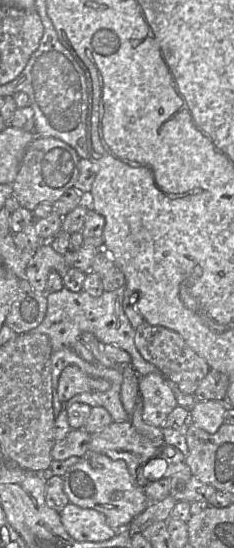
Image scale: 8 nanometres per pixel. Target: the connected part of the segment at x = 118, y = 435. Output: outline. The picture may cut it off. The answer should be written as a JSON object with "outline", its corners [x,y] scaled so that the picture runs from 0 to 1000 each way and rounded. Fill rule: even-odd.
{"outline":[[[560,768],[479,770],[440,785],[389,792],[380,825],[432,827],[479,839],[526,839],[556,867],[598,889],[645,876],[688,870],[726,872],[752,863],[821,867],[812,852],[791,843],[782,827],[701,805],[645,805],[581,786]],[[632,876],[632,878],[628,878]]]}

